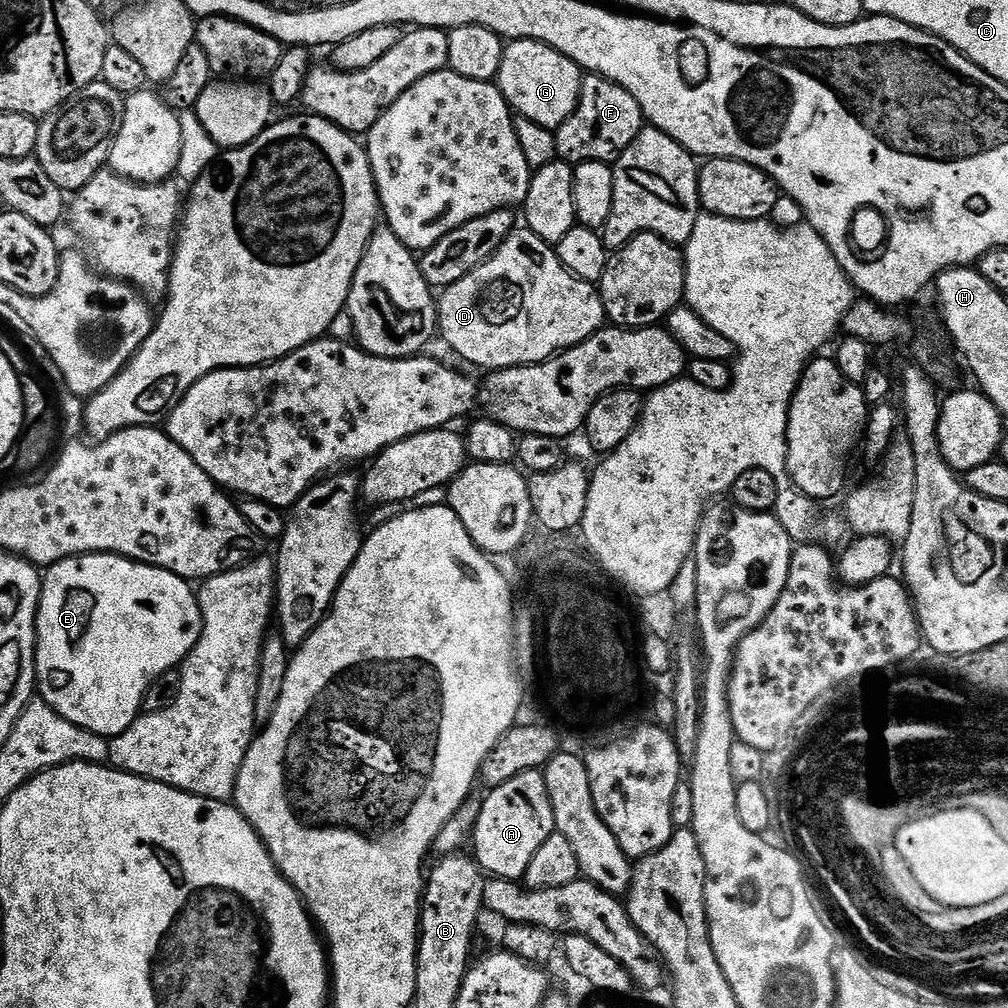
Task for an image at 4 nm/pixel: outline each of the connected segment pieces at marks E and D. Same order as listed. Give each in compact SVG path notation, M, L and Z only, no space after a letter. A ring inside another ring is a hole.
M111 554L71 556L69 560L60 560L43 573L40 585L40 605L36 611L36 682L39 695L55 712L62 714L62 718L74 722L74 726L82 726L99 736L116 737L140 716L150 682L162 674L179 669L194 650L203 625L200 601L193 585L170 570L157 568L154 564L138 564L134 560L127 560L125 556Z
M527 226L517 227L498 246L496 253L486 262L479 264L474 270L466 274L458 282L454 282L449 288L443 289L438 296L438 336L444 339L462 359L468 364L473 364L476 368L483 370L499 370L502 368L520 368L524 364L540 364L555 356L557 352L562 352L566 348L572 348L576 344L581 344L586 338L590 338L595 332L605 327L606 317L604 314L604 303L600 297L597 285L588 284L585 280L579 280L574 274L570 274L562 266L562 262L556 256L556 249L551 244L547 244L538 234L534 234Z

